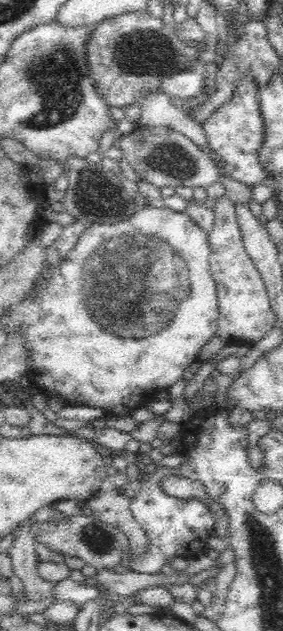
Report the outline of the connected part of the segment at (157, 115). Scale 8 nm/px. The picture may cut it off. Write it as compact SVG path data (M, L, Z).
M164 92L142 94L138 104L140 104L141 108L139 124L144 127L164 126L176 132L181 132L184 136L190 138L198 148L210 153L210 157L218 165L219 176L225 175L221 161L218 160L208 146L208 139L206 139L202 123L190 118L182 107L177 107L174 104L174 100L170 96Z

